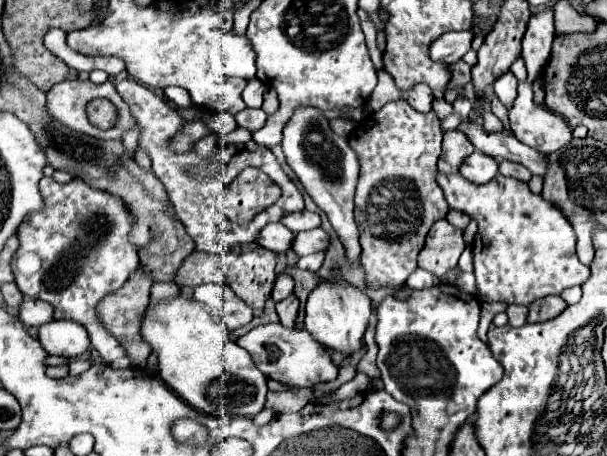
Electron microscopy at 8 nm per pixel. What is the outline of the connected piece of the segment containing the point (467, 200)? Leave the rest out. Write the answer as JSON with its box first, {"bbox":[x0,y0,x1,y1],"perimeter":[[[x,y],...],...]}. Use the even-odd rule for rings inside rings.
{"bbox":[436,174,590,306],"perimeter":[[[436,174],[436,184],[440,184],[444,198],[450,208],[466,212],[478,224],[478,234],[472,244],[474,252],[474,274],[476,274],[476,298],[484,304],[488,302],[506,302],[506,304],[520,304],[528,306],[530,302],[560,294],[570,286],[580,286],[588,280],[590,268],[584,266],[576,256],[576,234],[570,222],[548,204],[540,194],[532,194],[528,184],[506,178],[498,174],[488,184],[472,184],[460,174]]]}

